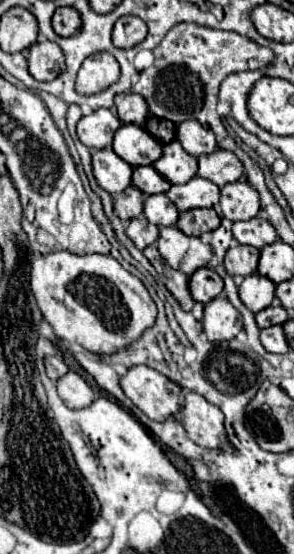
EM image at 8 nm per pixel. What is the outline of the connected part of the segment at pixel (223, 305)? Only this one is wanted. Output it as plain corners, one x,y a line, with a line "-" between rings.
215,297
205,305
201,323
209,341
229,341
243,329
239,311
223,297

